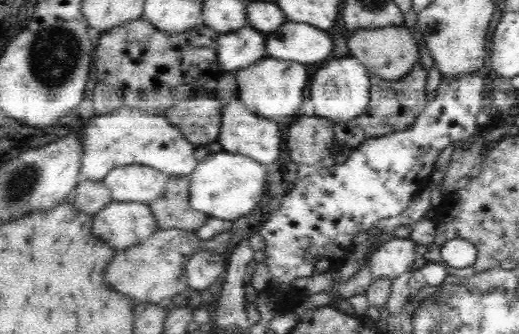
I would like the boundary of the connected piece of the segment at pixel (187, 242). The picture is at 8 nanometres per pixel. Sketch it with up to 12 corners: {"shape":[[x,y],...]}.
{"shape":[[158,228],[115,255],[107,283],[168,304],[201,249],[194,230]]}

